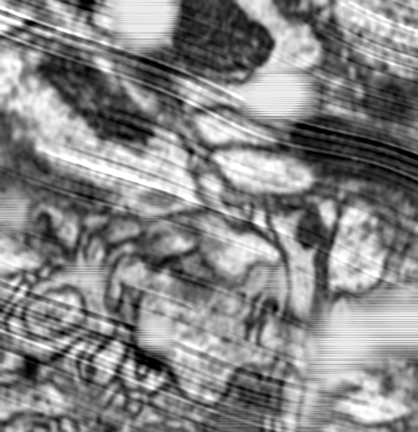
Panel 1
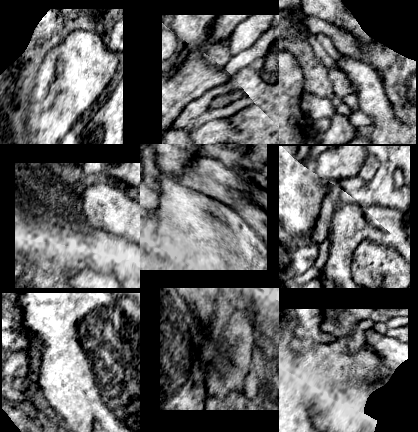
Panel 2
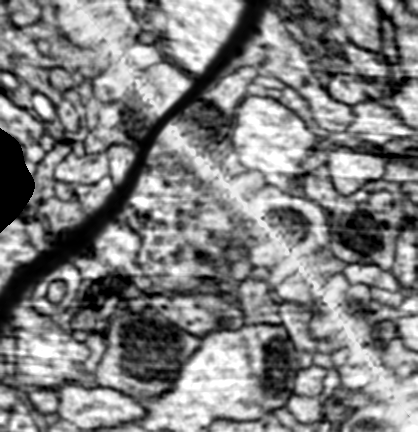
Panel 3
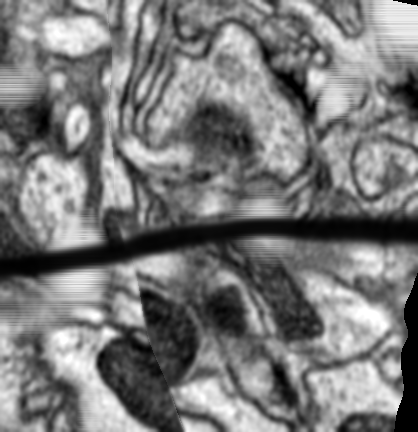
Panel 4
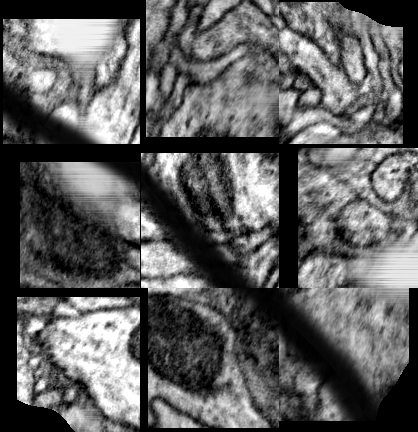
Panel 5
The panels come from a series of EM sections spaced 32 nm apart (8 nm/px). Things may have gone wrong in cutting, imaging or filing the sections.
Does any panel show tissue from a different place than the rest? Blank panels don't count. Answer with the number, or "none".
3

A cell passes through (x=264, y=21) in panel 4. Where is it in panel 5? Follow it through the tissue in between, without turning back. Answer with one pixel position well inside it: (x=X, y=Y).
(x=248, y=21)

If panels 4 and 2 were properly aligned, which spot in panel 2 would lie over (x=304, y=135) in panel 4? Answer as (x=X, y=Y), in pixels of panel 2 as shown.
(x=319, y=200)

